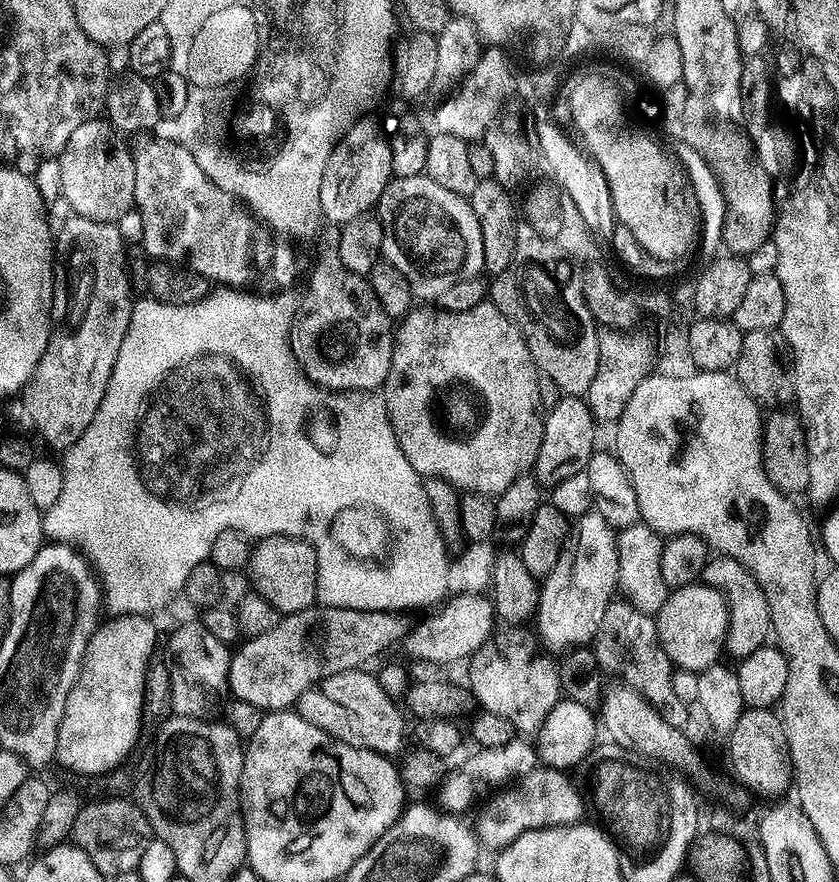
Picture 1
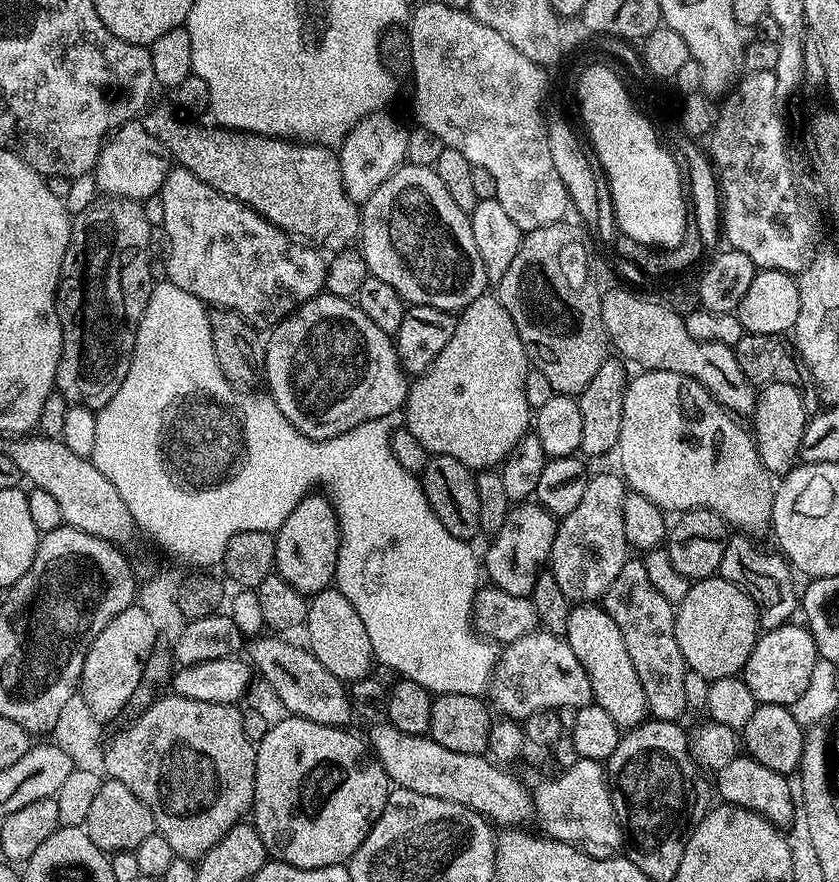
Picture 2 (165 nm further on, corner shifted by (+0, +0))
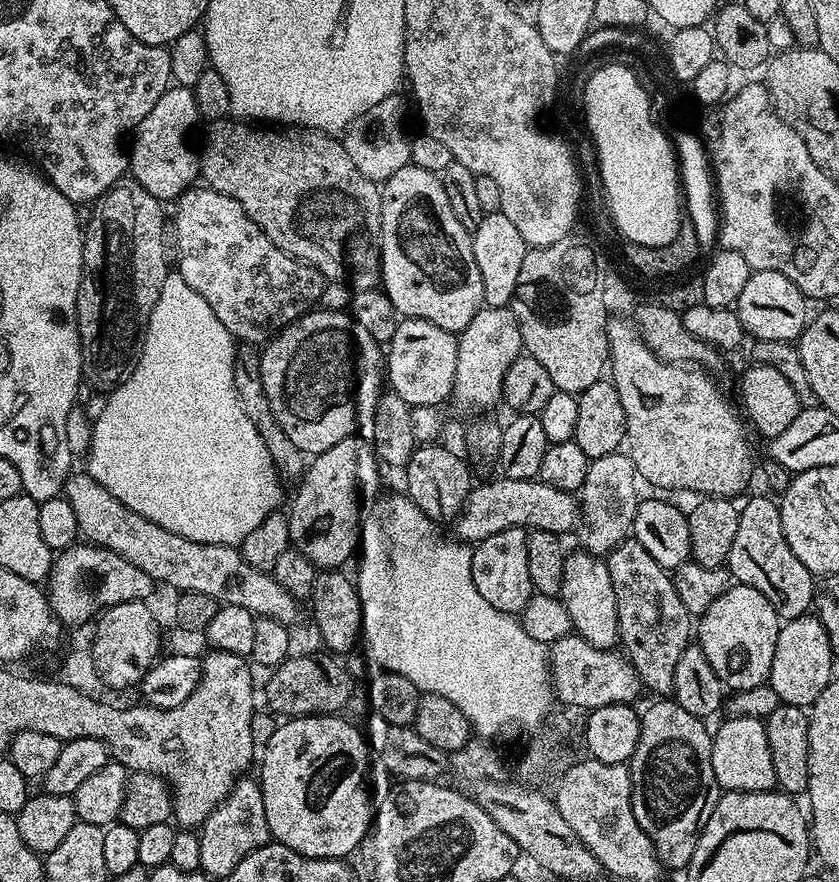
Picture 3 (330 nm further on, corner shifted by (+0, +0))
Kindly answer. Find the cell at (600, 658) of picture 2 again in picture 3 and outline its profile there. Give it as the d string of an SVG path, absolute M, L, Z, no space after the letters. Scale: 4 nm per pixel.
M583 550L575 551L566 555L558 599L566 606L566 614L570 614L575 635L595 648L615 649L620 638L618 602L614 598L614 582L610 582L608 565L601 557Z

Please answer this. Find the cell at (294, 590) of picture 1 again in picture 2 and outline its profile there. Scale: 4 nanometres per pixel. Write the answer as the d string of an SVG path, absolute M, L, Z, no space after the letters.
M309 494L294 506L294 510L282 522L282 526L277 528L274 535L276 537L276 567L275 575L280 576L294 590L298 590L305 598L311 598L320 591L326 591L333 587L336 579L336 563L338 562L338 550L340 549L340 527L336 521L336 512L332 509L327 497Z

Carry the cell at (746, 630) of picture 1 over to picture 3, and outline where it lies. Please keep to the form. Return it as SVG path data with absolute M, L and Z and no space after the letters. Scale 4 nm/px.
M765 495L752 496L742 504L738 531L730 545L726 567L735 583L750 586L758 590L758 594L766 594L781 621L793 620L813 607L814 577L798 558L794 558L794 550L790 550L790 542L786 542L786 534L782 534L779 503L771 495Z

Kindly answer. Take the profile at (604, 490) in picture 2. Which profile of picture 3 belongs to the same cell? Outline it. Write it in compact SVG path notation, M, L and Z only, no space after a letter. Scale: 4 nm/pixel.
M623 451L611 452L589 463L586 482L578 493L582 505L582 515L578 525L579 547L583 551L604 558L623 540L629 539L634 514L642 499L642 493L636 489L636 484L638 485L636 467L631 456Z

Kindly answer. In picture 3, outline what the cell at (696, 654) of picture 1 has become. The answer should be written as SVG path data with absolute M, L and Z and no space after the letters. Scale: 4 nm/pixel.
M733 583L709 602L708 609L698 617L694 636L725 689L741 692L767 684L781 623L766 594L758 594L758 590L745 584Z

